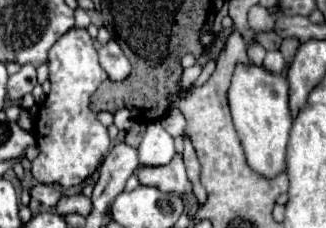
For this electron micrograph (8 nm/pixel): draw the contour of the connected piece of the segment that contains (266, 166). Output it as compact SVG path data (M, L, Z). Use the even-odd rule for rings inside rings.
M255 64L235 66L233 80L229 86L229 108L231 108L233 124L243 142L249 166L255 172L269 178L285 170L285 146L293 124L287 92L289 92L287 80L281 74L273 74L263 66L255 66Z

